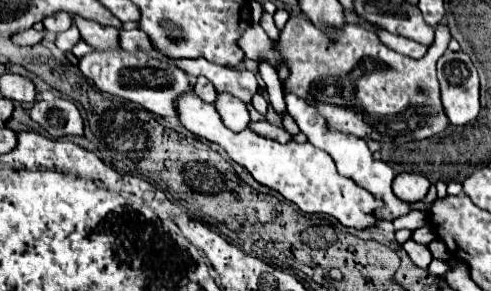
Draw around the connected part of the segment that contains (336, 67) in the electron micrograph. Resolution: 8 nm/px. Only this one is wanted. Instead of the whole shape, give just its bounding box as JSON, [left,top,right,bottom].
[239,16,451,142]

